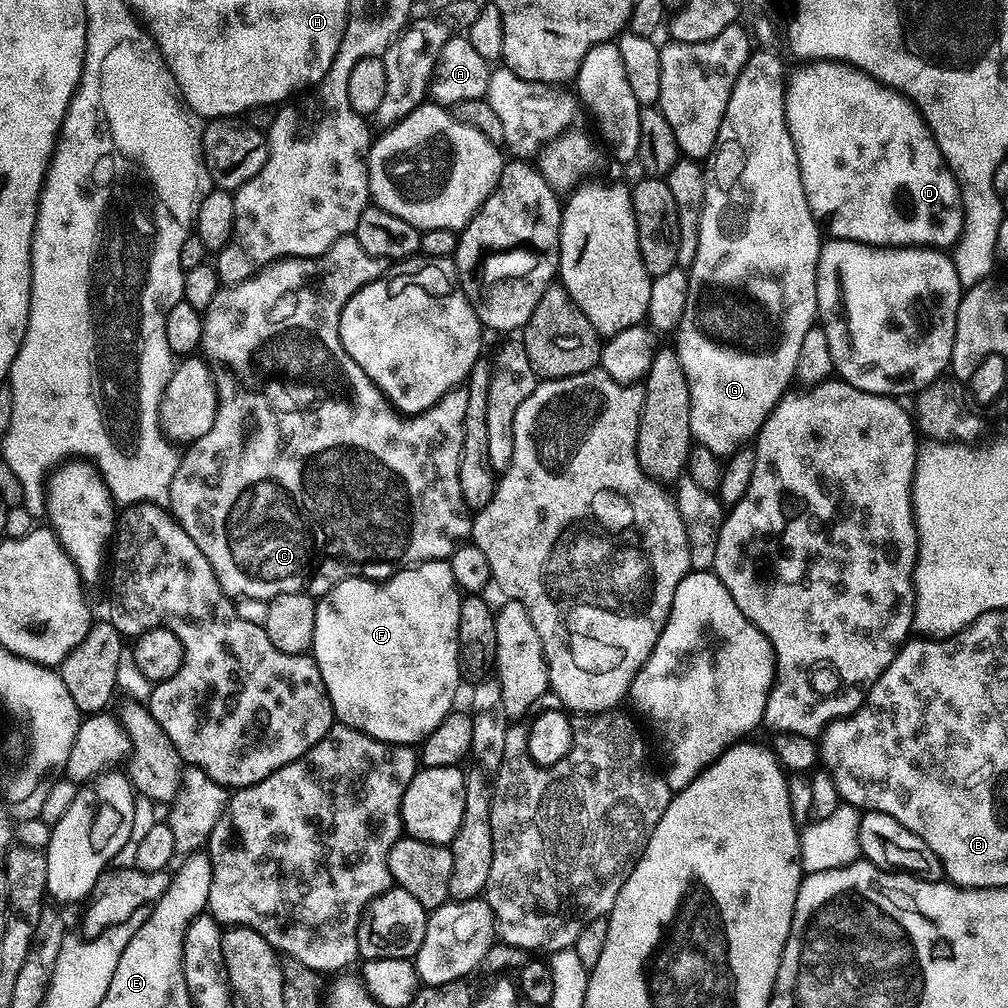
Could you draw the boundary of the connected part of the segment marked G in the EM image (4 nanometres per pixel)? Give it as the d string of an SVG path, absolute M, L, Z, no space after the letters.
M756 50L749 56L746 66L738 74L738 82L734 82L734 90L730 94L730 102L726 102L726 114L722 114L722 126L718 130L716 150L708 157L704 168L706 178L706 194L700 210L700 229L698 230L698 254L694 254L694 262L688 273L688 297L686 310L682 314L680 327L674 333L674 347L682 362L682 370L686 374L686 382L690 390L690 430L696 444L706 446L714 455L727 458L739 448L755 441L766 418L774 410L774 406L793 387L796 380L798 354L808 331L817 323L816 310L816 279L818 278L818 258L822 243L822 228L816 216L806 202L806 194L802 190L802 174L798 166L798 154L794 150L794 142L790 138L790 130L786 126L786 110L784 109L784 89L786 87L786 71L784 64L772 50Z

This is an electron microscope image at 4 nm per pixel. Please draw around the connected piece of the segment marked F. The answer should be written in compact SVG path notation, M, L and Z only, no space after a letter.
M431 560L425 564L415 564L412 568L402 568L386 580L361 580L355 576L349 580L338 582L331 590L316 600L314 616L314 638L310 655L316 661L322 674L322 682L328 691L335 719L341 724L357 728L376 740L384 740L388 744L419 745L433 732L442 721L453 711L456 691L460 688L462 673L460 670L460 643L458 642L458 614L462 593L454 582L454 570L448 560Z

